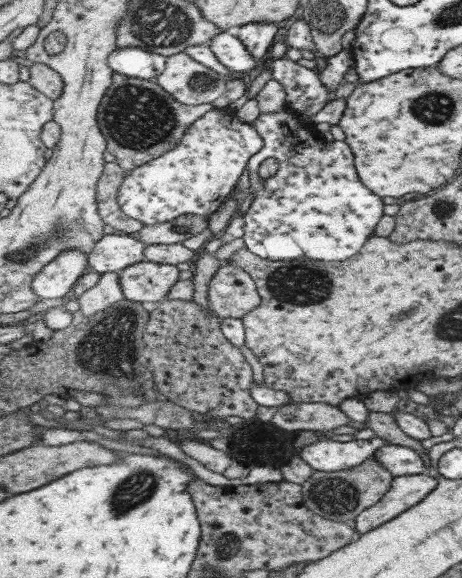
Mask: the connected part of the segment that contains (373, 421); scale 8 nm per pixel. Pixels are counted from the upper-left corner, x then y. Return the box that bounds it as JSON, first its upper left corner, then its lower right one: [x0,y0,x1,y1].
[363,410,426,457]

